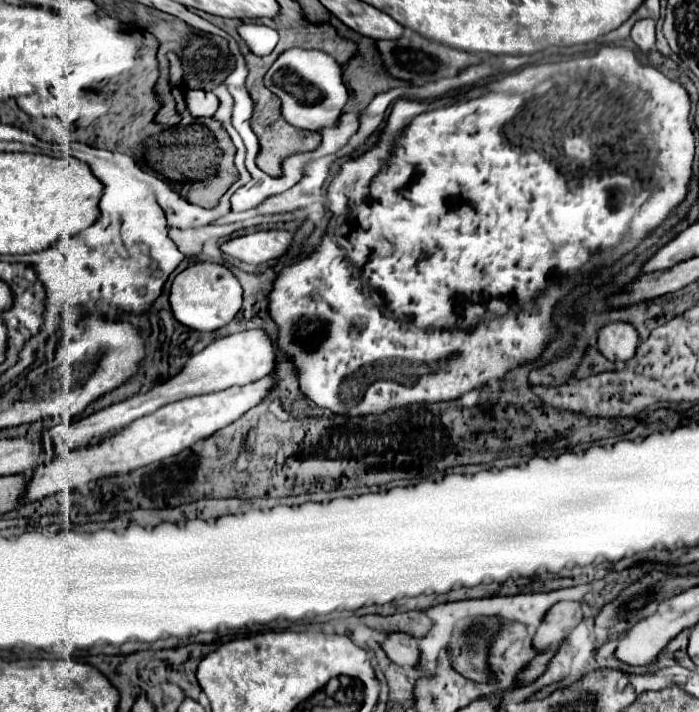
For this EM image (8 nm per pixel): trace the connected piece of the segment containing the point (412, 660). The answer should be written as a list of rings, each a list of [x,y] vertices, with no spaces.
[[[390,632],[380,642],[380,646],[388,654],[388,658],[400,666],[416,666],[418,664],[418,646],[410,634]]]

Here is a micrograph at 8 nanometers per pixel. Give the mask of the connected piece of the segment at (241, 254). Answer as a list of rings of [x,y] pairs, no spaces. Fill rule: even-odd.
[[[284,230],[254,232],[228,240],[226,244],[222,244],[222,252],[244,264],[262,264],[266,260],[282,256],[290,248],[292,240],[294,236]]]

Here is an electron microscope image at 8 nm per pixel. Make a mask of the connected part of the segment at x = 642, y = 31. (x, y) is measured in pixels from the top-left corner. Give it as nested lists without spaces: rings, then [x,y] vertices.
[[[640,20],[634,24],[630,40],[636,44],[640,54],[648,54],[654,48],[654,20]]]

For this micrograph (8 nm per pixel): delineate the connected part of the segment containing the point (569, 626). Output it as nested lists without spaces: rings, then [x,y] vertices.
[[[564,600],[554,604],[534,634],[534,648],[546,648],[568,638],[568,634],[576,628],[578,622],[582,622],[582,618],[582,602]]]

